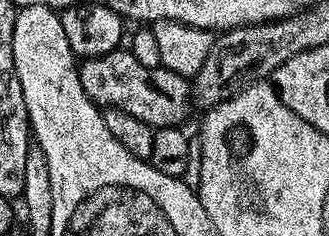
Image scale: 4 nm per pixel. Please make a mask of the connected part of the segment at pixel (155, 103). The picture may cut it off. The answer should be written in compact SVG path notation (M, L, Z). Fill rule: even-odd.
M119 48L104 56L85 59L79 65L78 75L80 84L84 84L84 92L100 108L115 106L144 120L149 126L181 127L182 121L190 114L192 86L188 79L161 65L146 68L129 49Z

